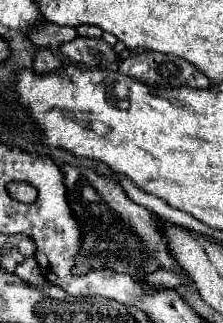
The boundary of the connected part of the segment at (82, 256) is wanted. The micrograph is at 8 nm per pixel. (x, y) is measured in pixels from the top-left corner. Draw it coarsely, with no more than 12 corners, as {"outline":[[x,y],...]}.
{"outline":[[66,165],[74,275],[184,273],[160,219],[118,183]]}

